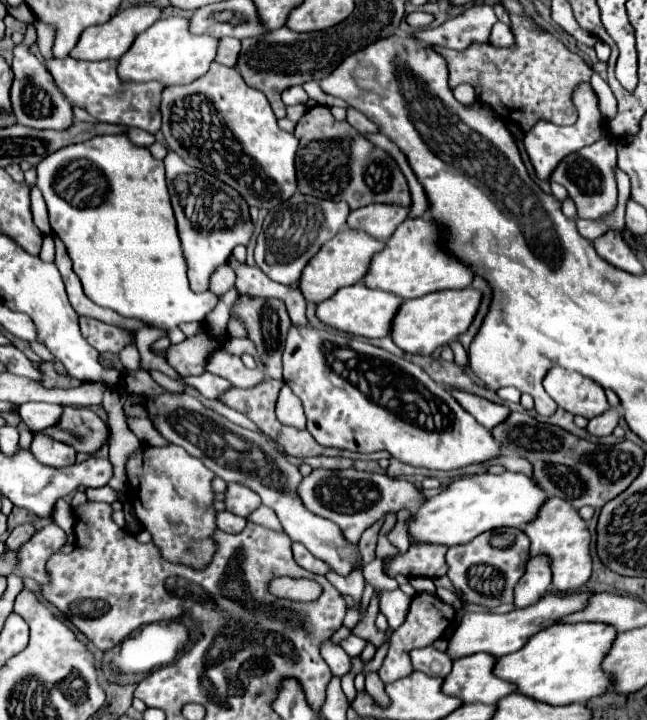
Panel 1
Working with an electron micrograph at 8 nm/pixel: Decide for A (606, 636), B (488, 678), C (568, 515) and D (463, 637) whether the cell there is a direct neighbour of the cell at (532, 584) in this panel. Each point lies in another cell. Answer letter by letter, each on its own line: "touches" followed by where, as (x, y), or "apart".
A: apart
B: apart
C: touches (550, 565)
D: touches (534, 602)

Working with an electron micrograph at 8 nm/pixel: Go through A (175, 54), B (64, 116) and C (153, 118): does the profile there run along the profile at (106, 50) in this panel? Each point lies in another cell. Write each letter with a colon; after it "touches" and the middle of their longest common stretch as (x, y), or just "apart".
A: touches (137, 36)
B: apart
C: touches (92, 60)

